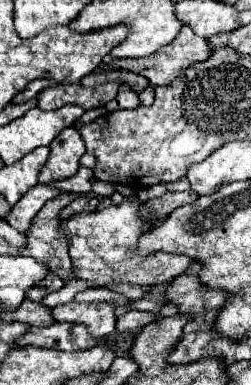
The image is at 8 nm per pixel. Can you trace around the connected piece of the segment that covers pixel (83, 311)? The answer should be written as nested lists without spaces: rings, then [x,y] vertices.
[[[64,303],[52,309],[54,321],[80,323],[90,329],[90,337],[106,337],[116,329],[114,305],[110,303]]]

